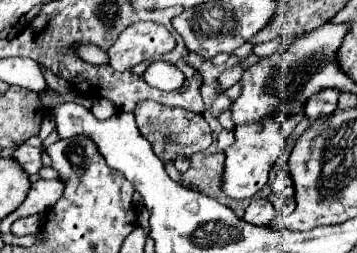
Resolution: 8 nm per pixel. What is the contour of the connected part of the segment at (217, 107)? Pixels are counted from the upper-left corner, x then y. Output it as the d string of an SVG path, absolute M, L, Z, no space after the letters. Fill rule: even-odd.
M219 92L219 94L215 96L215 100L213 100L213 108L211 108L211 110L213 110L213 116L217 118L223 110L229 110L229 108L231 108L231 100L229 100L223 92Z

